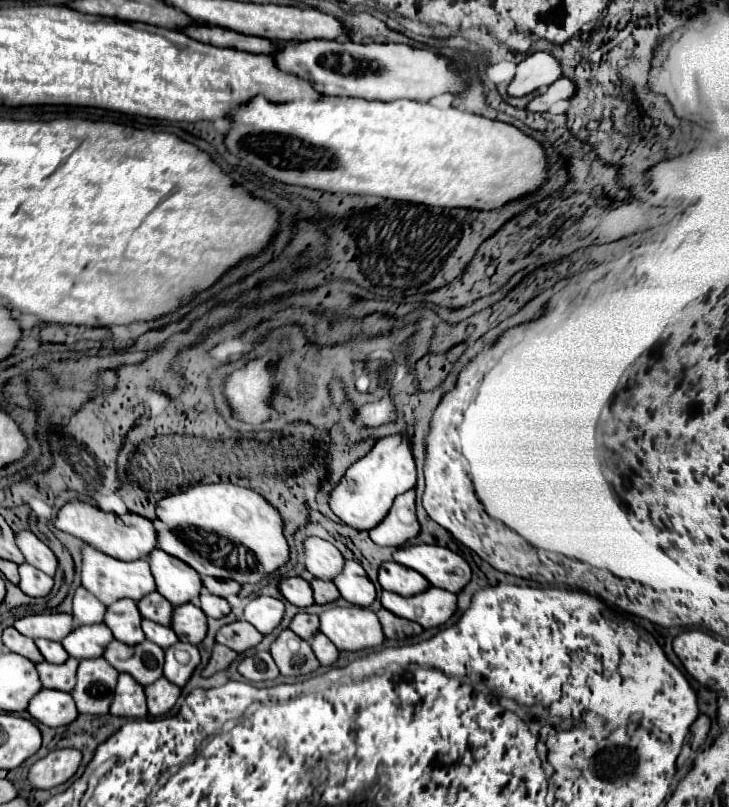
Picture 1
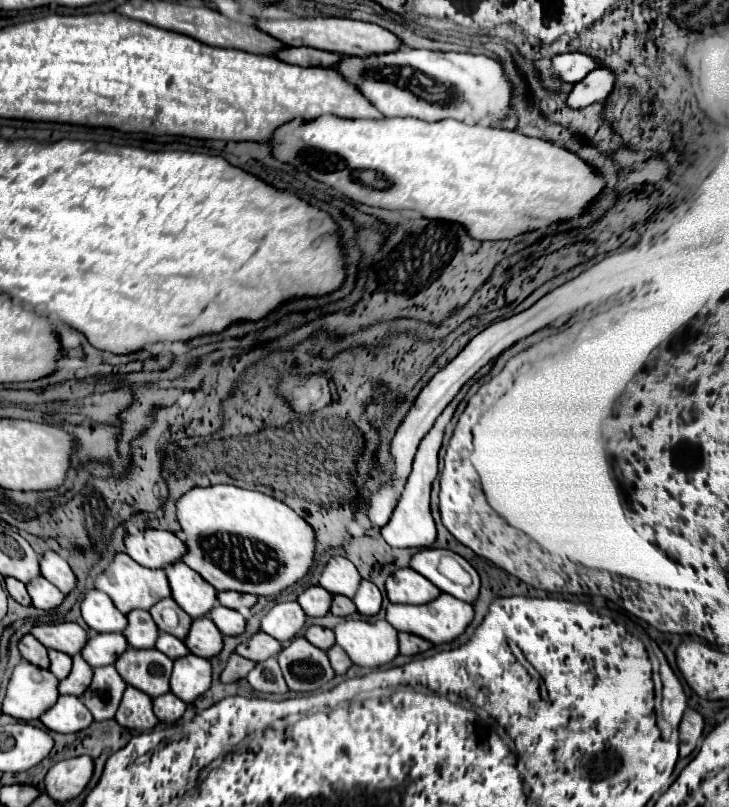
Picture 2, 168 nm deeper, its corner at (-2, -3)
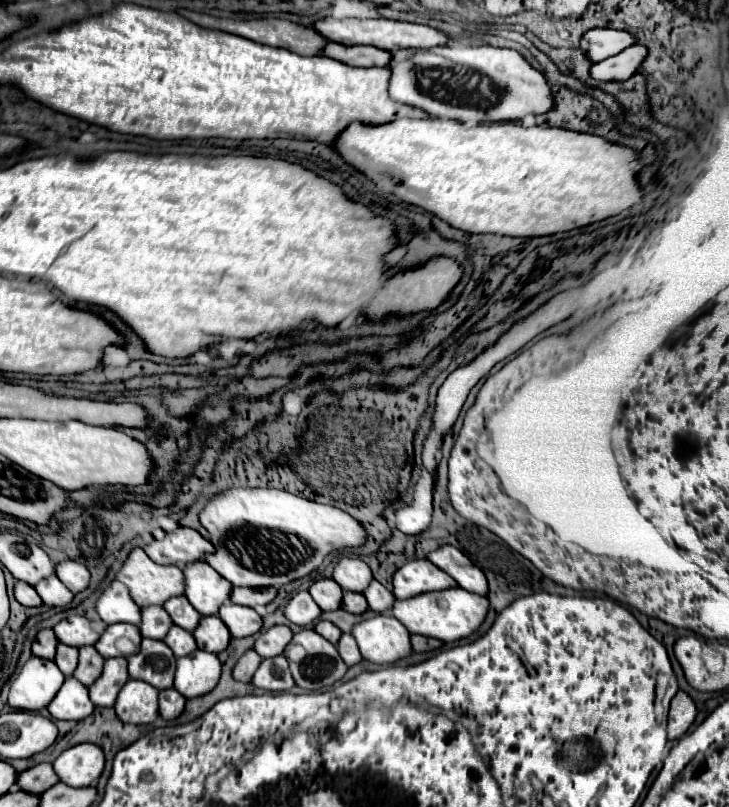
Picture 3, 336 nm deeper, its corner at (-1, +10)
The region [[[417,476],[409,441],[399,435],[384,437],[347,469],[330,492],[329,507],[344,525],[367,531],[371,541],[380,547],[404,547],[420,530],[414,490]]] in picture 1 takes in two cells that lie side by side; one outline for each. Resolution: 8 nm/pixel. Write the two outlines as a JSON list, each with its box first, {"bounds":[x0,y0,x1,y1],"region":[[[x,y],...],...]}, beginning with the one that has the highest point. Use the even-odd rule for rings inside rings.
[{"bounds":[329,435,417,532],"region":[[[399,435],[384,437],[347,469],[330,492],[329,507],[344,525],[368,532],[385,519],[396,497],[415,488],[417,476],[409,441]]]},{"bounds":[368,489,420,549],"region":[[[410,489],[395,498],[385,519],[368,531],[373,543],[380,547],[396,549],[408,545],[411,538],[419,534],[420,523],[417,520],[415,494],[415,490]]]}]

